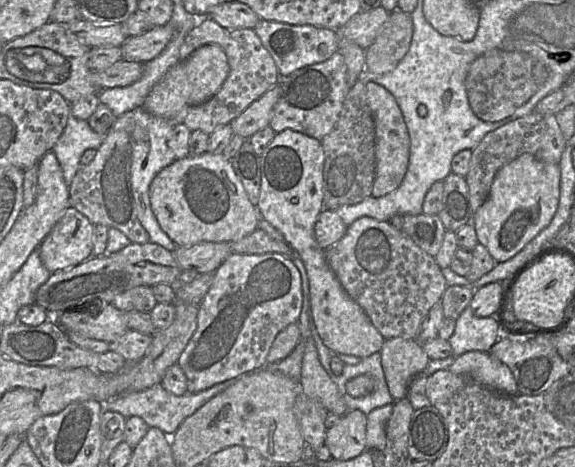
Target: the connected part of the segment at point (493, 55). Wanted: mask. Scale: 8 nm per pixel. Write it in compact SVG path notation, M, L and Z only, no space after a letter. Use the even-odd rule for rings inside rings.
M490 50L477 57L470 66L465 85L470 107L485 122L498 122L523 106L548 78L546 66L533 56L504 50Z

